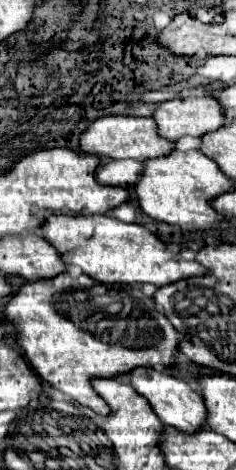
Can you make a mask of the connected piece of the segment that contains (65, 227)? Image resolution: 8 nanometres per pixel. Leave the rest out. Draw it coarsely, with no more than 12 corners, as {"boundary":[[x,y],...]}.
{"boundary":[[49,215],[39,233],[103,283],[203,275],[155,233],[107,215]]}

